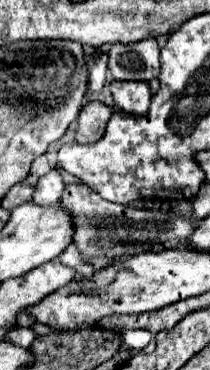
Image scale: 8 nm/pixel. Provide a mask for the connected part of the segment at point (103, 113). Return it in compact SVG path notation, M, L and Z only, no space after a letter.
M87 102L77 118L77 132L75 140L79 144L93 144L99 138L103 138L105 126L113 114L113 108L109 108L103 102Z

